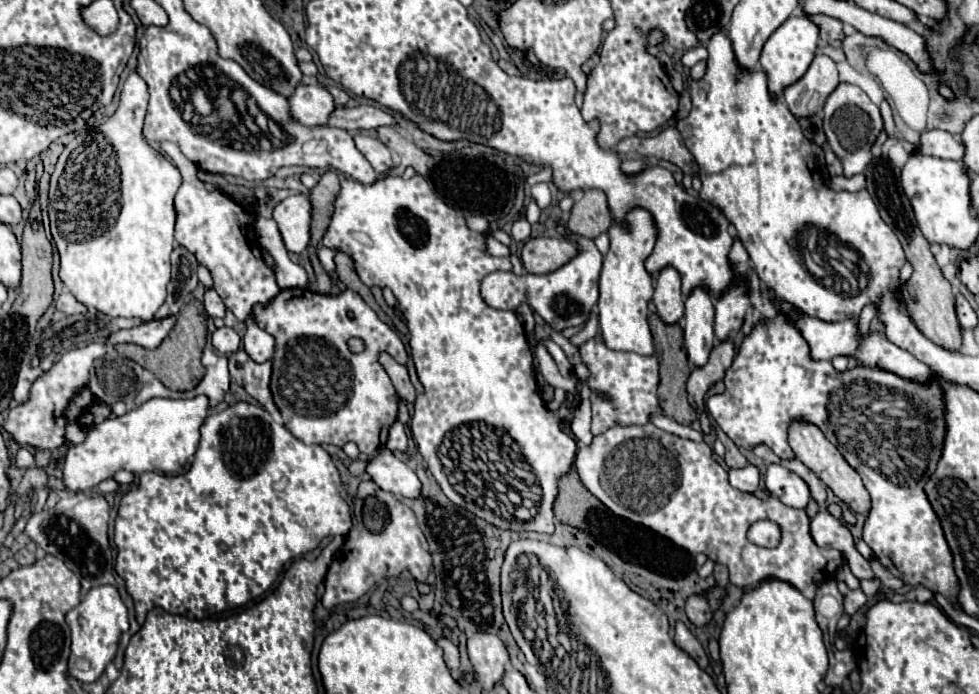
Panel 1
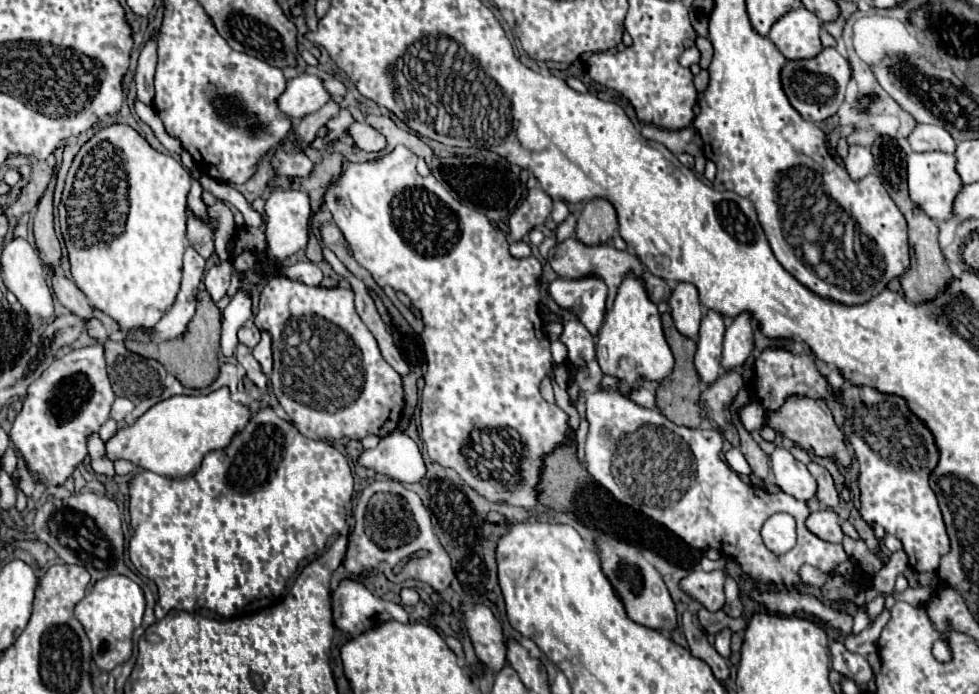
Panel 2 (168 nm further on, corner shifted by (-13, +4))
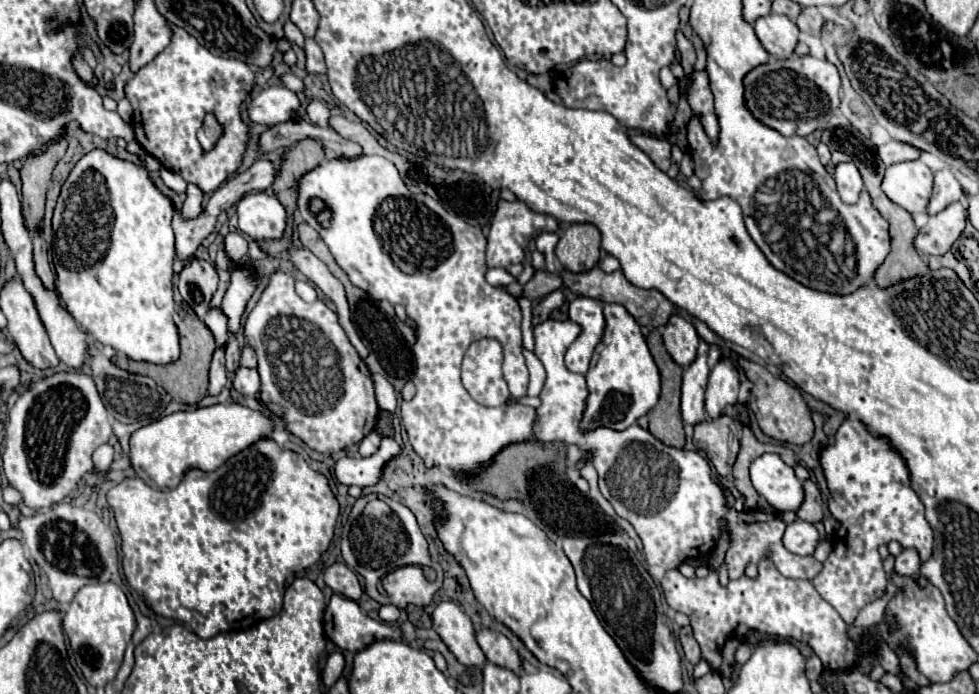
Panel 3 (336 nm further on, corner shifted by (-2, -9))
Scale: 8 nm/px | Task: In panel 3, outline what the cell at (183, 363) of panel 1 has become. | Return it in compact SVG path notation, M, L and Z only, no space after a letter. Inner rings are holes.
M181 306L181 322L179 322L179 340L181 340L181 356L179 360L165 364L165 366L155 366L147 362L137 362L127 356L123 356L123 370L133 372L133 374L143 374L153 378L159 386L165 388L165 392L175 400L183 404L197 404L205 394L207 394L207 372L209 372L209 362L211 354L215 350L215 340L211 330L197 318L197 314L189 306Z

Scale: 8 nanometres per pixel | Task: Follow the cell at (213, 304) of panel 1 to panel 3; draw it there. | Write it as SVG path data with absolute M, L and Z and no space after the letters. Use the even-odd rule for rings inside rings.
M197 258L187 262L179 274L179 292L201 320L205 320L209 312L209 302L217 290L217 282L219 276L215 266Z

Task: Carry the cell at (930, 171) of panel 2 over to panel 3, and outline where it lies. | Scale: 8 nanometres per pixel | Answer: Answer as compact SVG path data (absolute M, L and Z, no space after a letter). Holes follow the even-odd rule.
M919 160L899 162L887 168L881 188L891 202L899 204L909 214L927 214L933 172Z

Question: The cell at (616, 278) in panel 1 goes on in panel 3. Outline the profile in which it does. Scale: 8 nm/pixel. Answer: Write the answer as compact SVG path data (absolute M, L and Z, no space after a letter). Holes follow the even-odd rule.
M605 304L603 314L607 326L585 374L589 398L581 424L583 430L597 426L609 426L615 430L629 428L639 416L647 414L657 404L661 392L659 370L635 318L621 304Z

